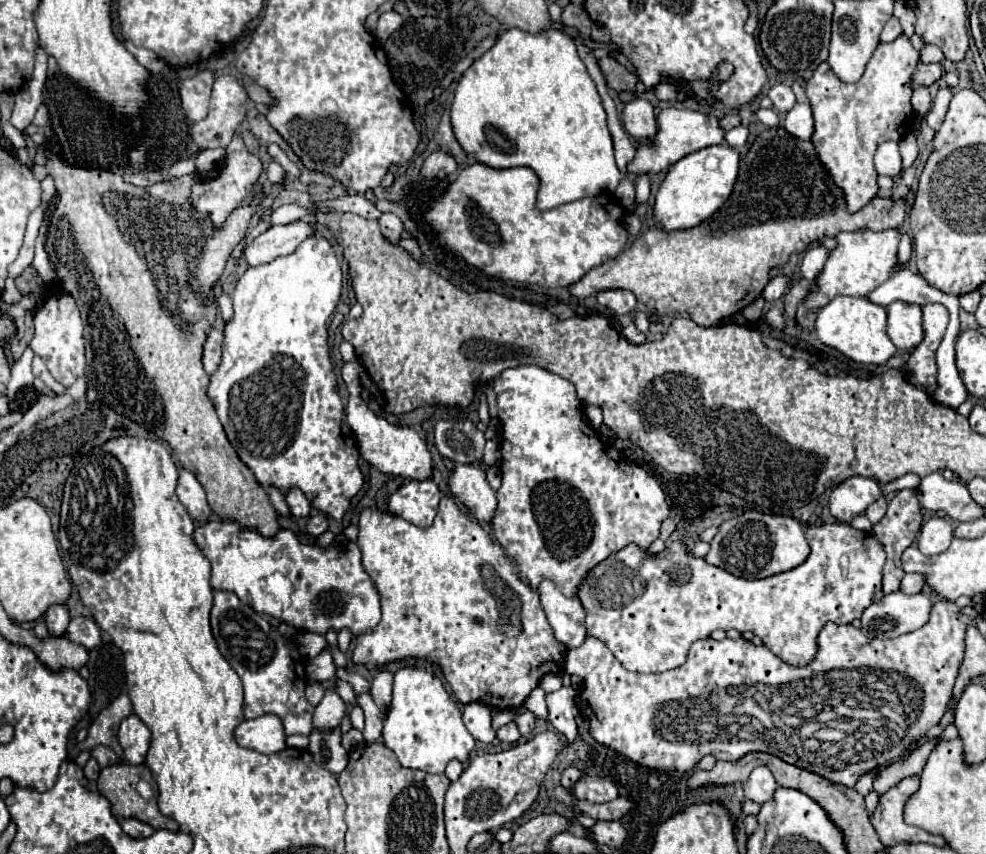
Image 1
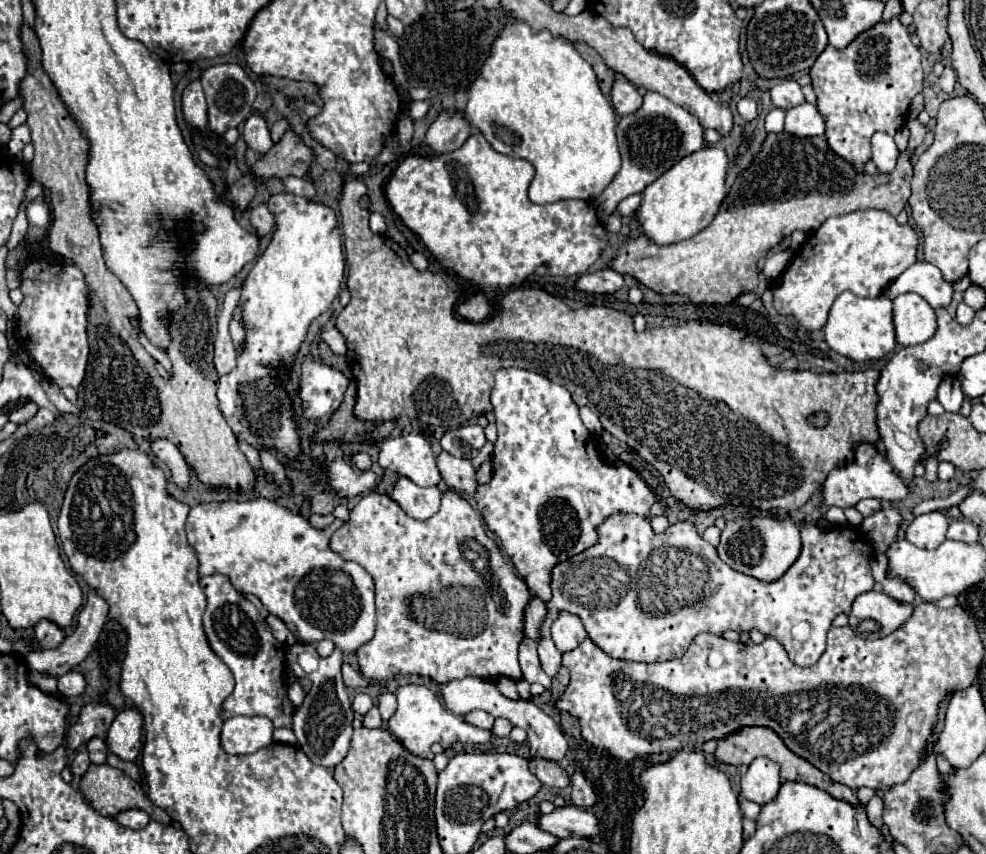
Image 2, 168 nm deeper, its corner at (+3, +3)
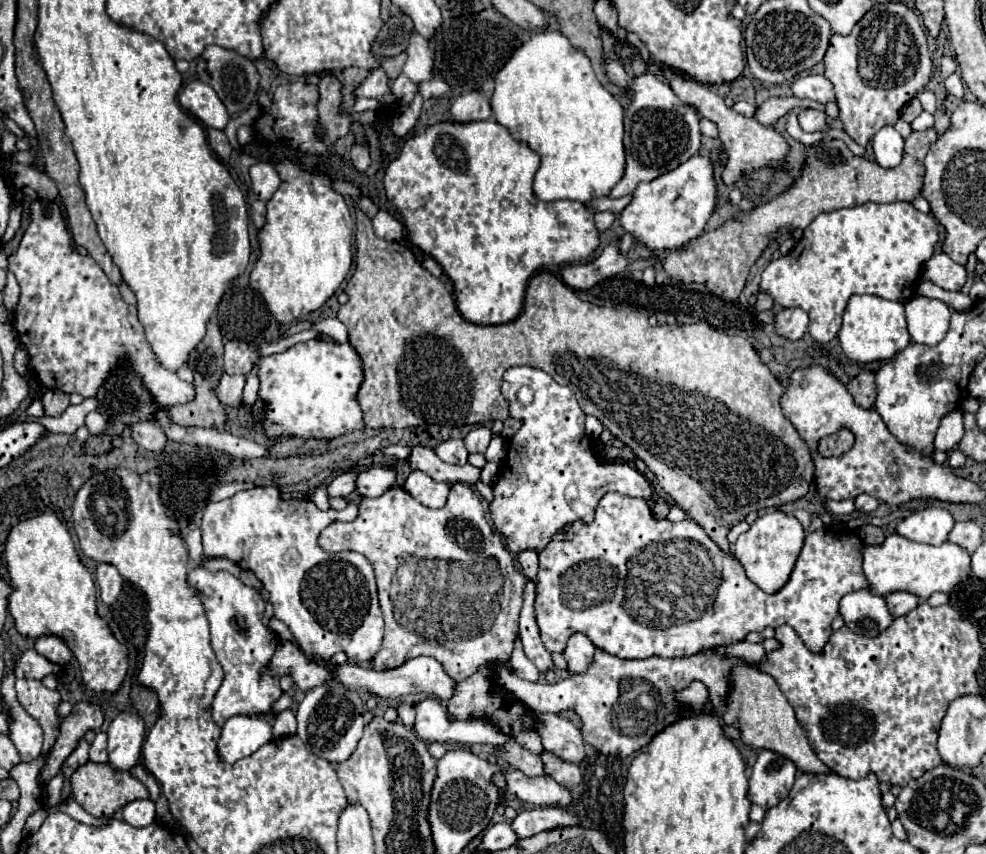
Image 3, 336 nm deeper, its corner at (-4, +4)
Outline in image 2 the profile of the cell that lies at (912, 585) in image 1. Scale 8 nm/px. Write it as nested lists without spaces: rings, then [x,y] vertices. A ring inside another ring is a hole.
[[[885,579],[883,593],[893,597],[895,601],[905,601],[905,603],[913,603],[913,599],[915,599],[915,591],[901,579]]]

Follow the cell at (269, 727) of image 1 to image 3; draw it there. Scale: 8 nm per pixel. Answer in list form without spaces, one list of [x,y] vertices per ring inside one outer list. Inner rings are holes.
[[[232,716],[222,726],[218,754],[224,762],[236,762],[254,754],[272,740],[272,724],[264,716]]]

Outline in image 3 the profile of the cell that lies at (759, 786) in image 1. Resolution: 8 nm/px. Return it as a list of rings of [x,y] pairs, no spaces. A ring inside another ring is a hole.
[[[762,750],[752,766],[748,798],[762,808],[772,808],[788,796],[794,778],[796,766],[788,758],[782,758],[770,750]]]

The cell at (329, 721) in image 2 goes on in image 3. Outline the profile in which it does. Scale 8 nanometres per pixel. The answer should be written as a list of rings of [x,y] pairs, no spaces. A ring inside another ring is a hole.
[[[320,658],[320,662],[316,662],[316,664],[328,668],[330,678],[322,686],[316,686],[304,694],[304,700],[300,702],[298,712],[296,712],[298,736],[312,754],[316,754],[332,764],[340,764],[340,762],[348,760],[352,756],[352,752],[356,750],[358,740],[362,738],[362,730],[364,730],[362,716],[368,708],[356,692],[350,692],[342,682],[338,682],[338,678],[336,678],[338,668],[334,664],[330,664],[330,660]]]

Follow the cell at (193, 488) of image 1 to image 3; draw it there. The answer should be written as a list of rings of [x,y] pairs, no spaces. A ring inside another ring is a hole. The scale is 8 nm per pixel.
[[[140,422],[132,426],[132,438],[146,450],[150,452],[162,452],[168,436],[164,434],[164,430],[156,424],[156,422]]]

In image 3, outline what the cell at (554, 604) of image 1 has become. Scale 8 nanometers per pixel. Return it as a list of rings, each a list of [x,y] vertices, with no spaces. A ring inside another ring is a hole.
[[[576,632],[568,638],[568,644],[566,644],[566,650],[564,650],[564,658],[568,662],[568,670],[570,674],[580,674],[588,668],[588,664],[592,662],[592,656],[594,656],[594,650],[596,646],[582,634],[582,632]]]

